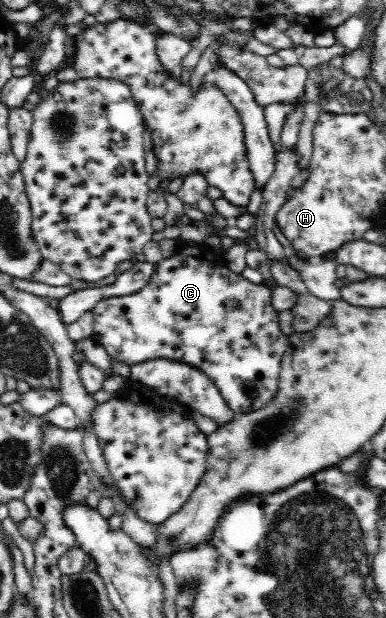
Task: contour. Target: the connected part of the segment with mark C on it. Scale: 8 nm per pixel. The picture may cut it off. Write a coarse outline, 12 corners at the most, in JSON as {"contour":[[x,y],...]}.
{"contour":[[205,245],[102,299],[91,337],[214,381],[237,416],[277,393],[271,289]]}

